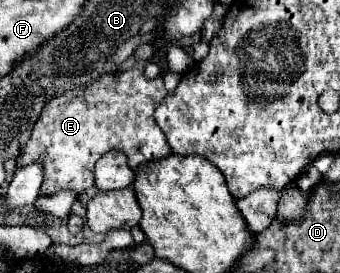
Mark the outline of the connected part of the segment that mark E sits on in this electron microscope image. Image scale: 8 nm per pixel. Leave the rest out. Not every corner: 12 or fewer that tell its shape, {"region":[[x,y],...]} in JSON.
{"region":[[144,63],[44,105],[16,167],[42,195],[80,195],[94,163],[170,155],[154,121],[166,93]]}

